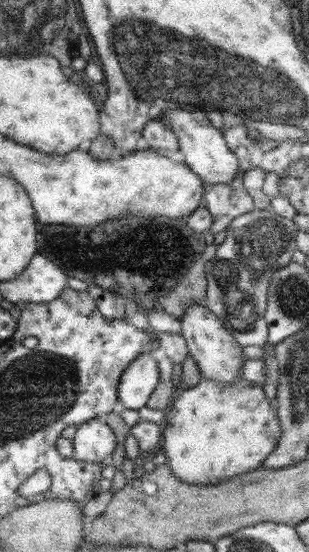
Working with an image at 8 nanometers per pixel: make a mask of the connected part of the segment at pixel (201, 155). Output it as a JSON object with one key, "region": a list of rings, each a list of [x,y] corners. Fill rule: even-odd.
{"region":[[[167,108],[163,120],[179,138],[179,158],[201,176],[205,184],[219,184],[226,188],[231,180],[235,180],[239,159],[228,145],[224,130],[211,125],[206,111]]]}

